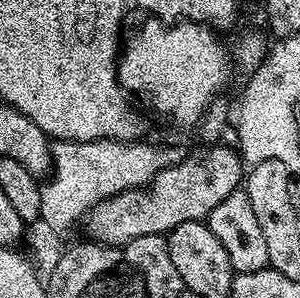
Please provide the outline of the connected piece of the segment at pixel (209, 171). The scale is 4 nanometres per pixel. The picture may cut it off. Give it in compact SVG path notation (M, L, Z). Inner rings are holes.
M208 146L203 150L205 152L196 152L193 156L191 153L181 164L162 170L152 183L145 187L131 188L95 204L86 214L88 232L92 235L89 237L97 244L119 246L129 244L134 238L164 236L182 226L182 222L207 221L210 210L214 210L218 202L230 198L230 194L241 187L246 168L235 147Z

